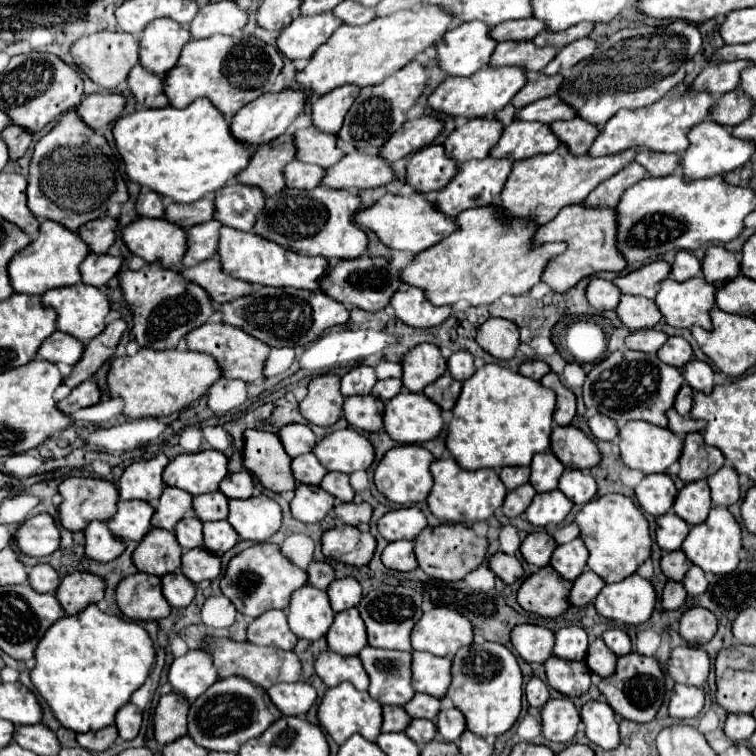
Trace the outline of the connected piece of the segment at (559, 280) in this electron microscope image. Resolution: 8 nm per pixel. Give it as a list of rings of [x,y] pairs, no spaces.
[[[581,204],[565,206],[551,222],[537,228],[533,236],[533,246],[547,242],[565,242],[567,248],[563,254],[557,254],[549,260],[543,270],[541,282],[545,282],[553,292],[567,292],[583,278],[589,278],[597,272],[623,272],[625,260],[615,248],[617,232],[617,214],[613,208],[583,208]]]

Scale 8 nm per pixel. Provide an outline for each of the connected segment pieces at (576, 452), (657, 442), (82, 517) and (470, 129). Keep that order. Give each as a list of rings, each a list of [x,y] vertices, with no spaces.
[[[555,426],[551,434],[551,452],[565,468],[587,470],[601,462],[597,444],[577,426]]]
[[[639,420],[639,422],[629,422],[621,426],[619,448],[621,448],[621,458],[625,466],[637,468],[643,474],[657,474],[657,472],[665,472],[673,462],[679,460],[683,452],[683,438],[673,434],[669,428],[661,428]]]
[[[65,478],[59,484],[63,504],[59,506],[61,524],[79,532],[91,520],[109,520],[117,510],[119,492],[113,482],[101,478]]]
[[[467,120],[449,134],[443,148],[457,166],[469,160],[483,160],[489,154],[489,148],[493,148],[501,138],[501,132],[503,126],[497,120]]]

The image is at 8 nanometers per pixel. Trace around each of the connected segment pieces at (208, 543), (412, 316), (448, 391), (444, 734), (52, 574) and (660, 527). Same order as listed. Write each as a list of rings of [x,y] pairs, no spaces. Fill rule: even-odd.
[[[227,520],[205,522],[203,524],[203,534],[205,534],[203,546],[213,554],[223,554],[223,552],[231,550],[241,540],[241,538],[237,538],[235,528]]]
[[[403,288],[393,294],[391,308],[395,318],[413,328],[431,328],[449,318],[451,306],[433,306],[417,288]]]
[[[443,374],[437,382],[429,384],[423,394],[427,398],[431,398],[435,404],[439,404],[443,410],[451,410],[459,398],[459,392],[461,392],[461,382],[453,380],[449,374]]]
[[[457,708],[441,710],[441,714],[437,716],[437,728],[439,728],[439,734],[443,740],[455,742],[467,728],[465,716]]]
[[[37,564],[31,572],[29,572],[29,584],[37,590],[37,592],[55,592],[61,584],[57,572],[49,566],[49,564]]]
[[[667,512],[657,520],[657,544],[665,552],[679,550],[685,542],[685,536],[689,534],[689,528],[691,526],[681,520],[675,512]]]

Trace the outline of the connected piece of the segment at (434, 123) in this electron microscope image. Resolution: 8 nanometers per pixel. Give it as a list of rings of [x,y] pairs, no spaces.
[[[419,116],[413,120],[407,120],[383,146],[381,146],[381,158],[387,162],[401,160],[425,146],[429,146],[435,136],[441,132],[443,124],[435,116]]]

